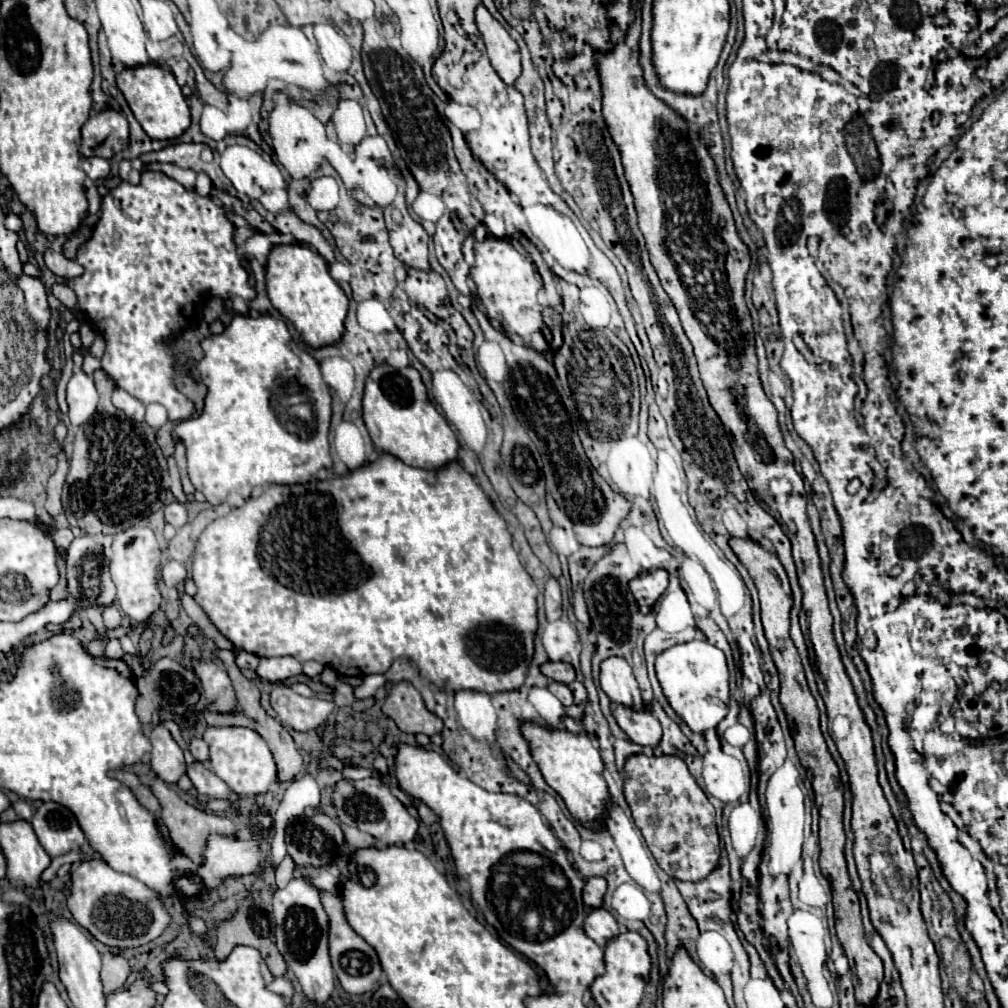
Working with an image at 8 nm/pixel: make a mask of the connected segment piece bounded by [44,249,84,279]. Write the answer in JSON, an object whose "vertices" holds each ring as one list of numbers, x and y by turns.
{"vertices":[[46,251,44,255,44,261,46,261,46,267,58,275,58,277,64,277,64,279,72,279,72,277,80,277,84,273,84,267,78,265,76,261,72,259,66,259,62,253,56,253,56,251]]}

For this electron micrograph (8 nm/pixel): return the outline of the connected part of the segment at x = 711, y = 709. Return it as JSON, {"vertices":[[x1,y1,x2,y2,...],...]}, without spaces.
{"vertices":[[688,641,662,651,656,657,656,677,670,707,694,733,716,727,728,713,728,665,724,653,708,641]]}

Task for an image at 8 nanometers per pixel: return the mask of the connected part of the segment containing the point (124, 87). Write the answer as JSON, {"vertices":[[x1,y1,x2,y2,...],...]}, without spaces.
{"vertices":[[138,65,138,67,126,67,116,77,118,89,122,91,126,103,130,105,134,117,142,125,142,129,152,139,174,139,180,137,188,125,190,125,190,111,188,103,180,91,180,85,176,83,174,75,158,65]]}

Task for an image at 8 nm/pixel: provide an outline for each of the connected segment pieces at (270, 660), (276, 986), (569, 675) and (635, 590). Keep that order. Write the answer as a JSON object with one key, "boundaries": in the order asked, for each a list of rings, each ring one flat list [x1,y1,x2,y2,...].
{"boundaries":[[[262,657,256,673,266,681,284,681,302,673,302,663,294,657]],[[284,975,284,977,276,977,272,985,268,985,270,991,282,995,282,997,292,997,294,995,294,987,292,987,292,981]],[[546,661,544,665,540,665,540,671,542,671,548,679,558,681,558,683,566,683,566,685,572,683,574,677,576,677,574,667,572,667,570,663,562,663,562,661,558,661,558,663]],[[664,569,640,573,636,579,630,581,630,591,634,599,638,601,638,605,646,607,652,607,666,587,668,587,668,573]]]}

